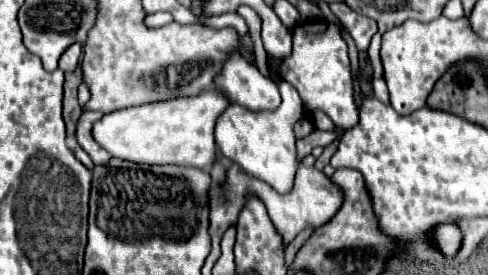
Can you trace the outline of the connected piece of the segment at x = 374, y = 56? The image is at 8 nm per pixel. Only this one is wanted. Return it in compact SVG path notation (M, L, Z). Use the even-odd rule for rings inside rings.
M377 32L372 37L369 48L367 50L368 58L373 67L374 78L383 77L383 66L380 58L381 38L382 34Z

